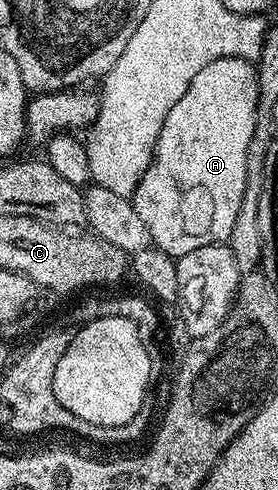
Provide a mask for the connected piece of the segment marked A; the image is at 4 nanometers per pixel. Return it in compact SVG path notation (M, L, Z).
M220 59L211 61L211 65L203 65L199 73L195 73L193 86L187 89L183 97L171 109L169 119L163 123L161 135L157 139L157 148L153 151L153 159L149 162L149 167L145 170L145 176L139 181L137 190L133 192L133 208L135 213L139 213L143 225L147 225L147 233L151 233L153 238L152 246L161 248L162 251L174 257L180 257L191 253L193 247L211 245L224 240L233 224L233 215L239 213L239 201L241 200L241 190L247 181L247 145L249 144L250 129L257 123L257 68L248 59Z

